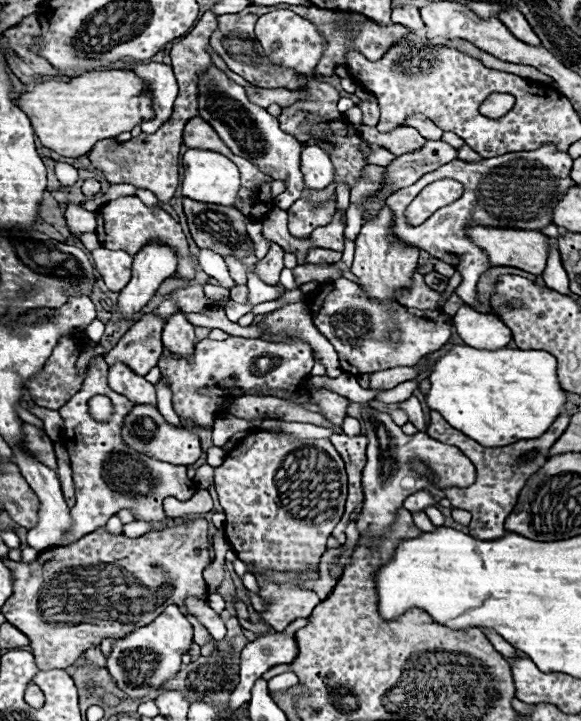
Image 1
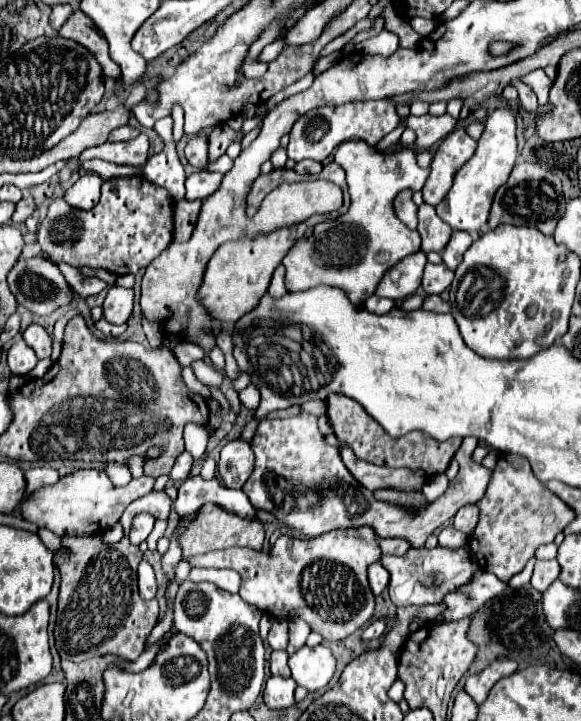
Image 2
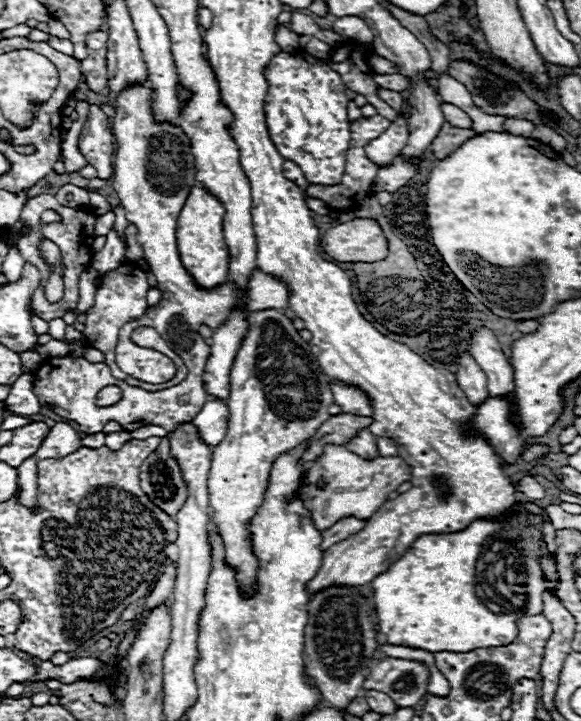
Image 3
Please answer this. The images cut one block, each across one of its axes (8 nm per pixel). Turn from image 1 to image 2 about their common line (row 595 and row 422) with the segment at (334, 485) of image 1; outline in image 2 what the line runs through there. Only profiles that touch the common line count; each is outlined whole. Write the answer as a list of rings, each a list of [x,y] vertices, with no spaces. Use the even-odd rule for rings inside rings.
[[[302,412],[300,416],[286,420],[260,420],[256,434],[250,440],[256,454],[256,466],[246,482],[246,496],[256,510],[274,514],[288,528],[302,532],[308,538],[338,528],[372,526],[380,538],[400,536],[418,548],[424,546],[426,538],[448,522],[462,506],[476,504],[484,496],[492,470],[472,462],[472,453],[477,445],[478,439],[473,436],[463,439],[454,456],[459,464],[456,478],[438,500],[428,504],[424,514],[420,512],[420,516],[414,516],[394,504],[378,502],[368,488],[362,488],[362,484],[354,480],[342,464],[340,450],[326,444],[324,434],[316,426],[316,416]]]

